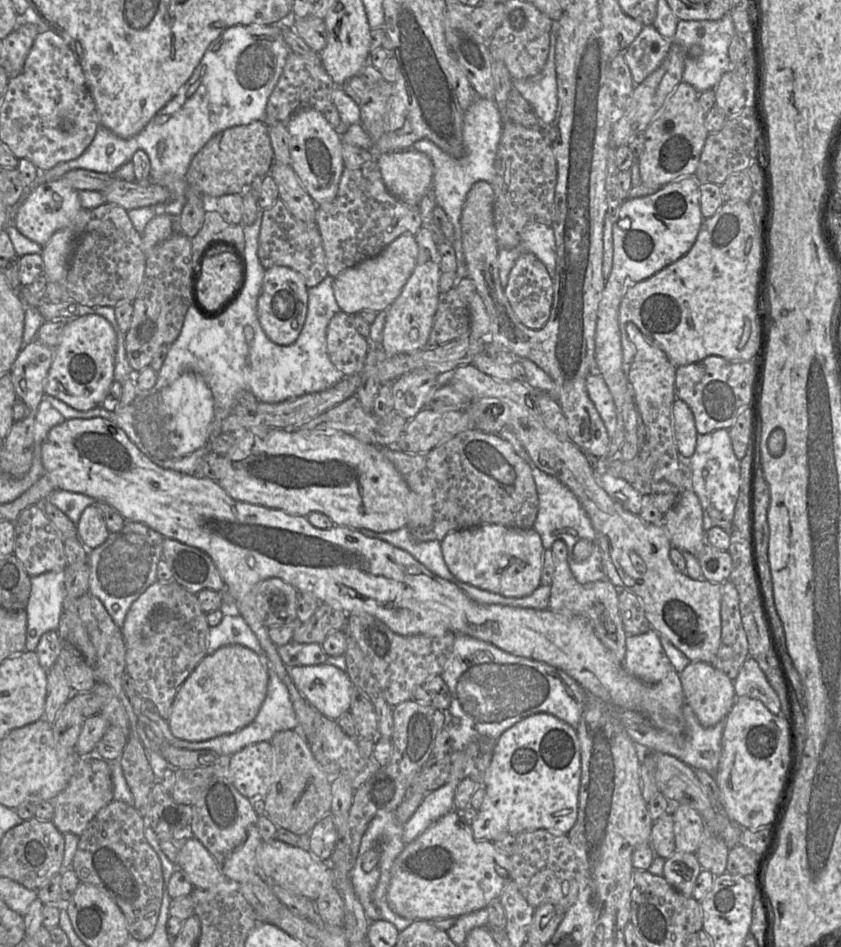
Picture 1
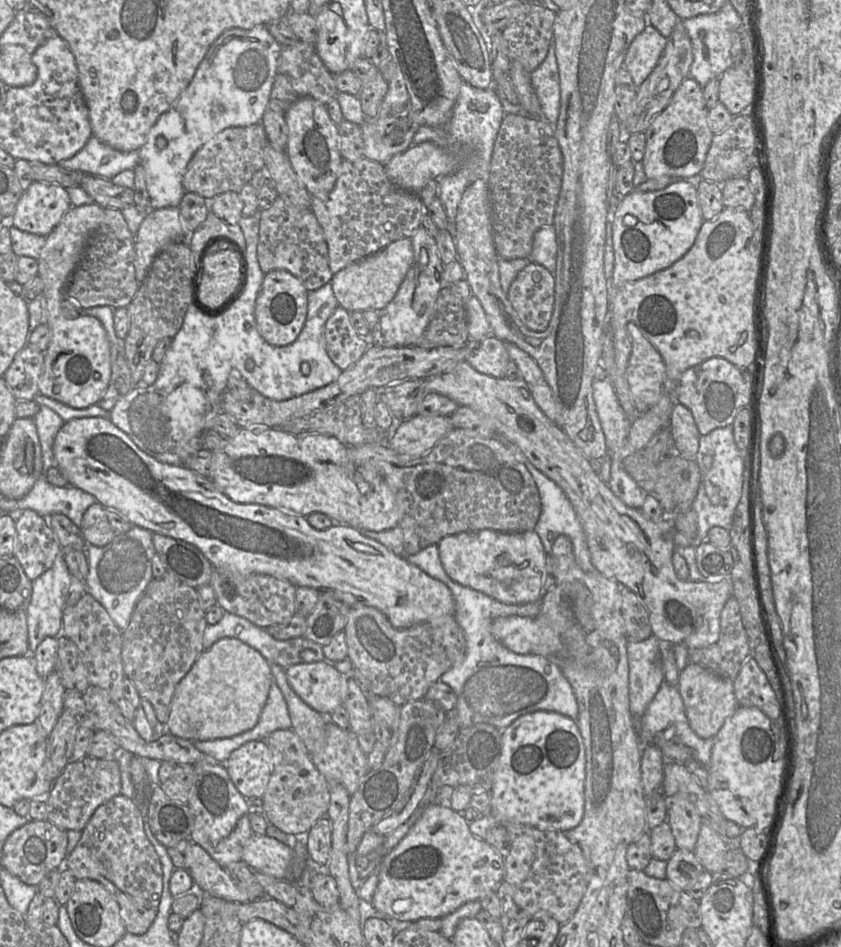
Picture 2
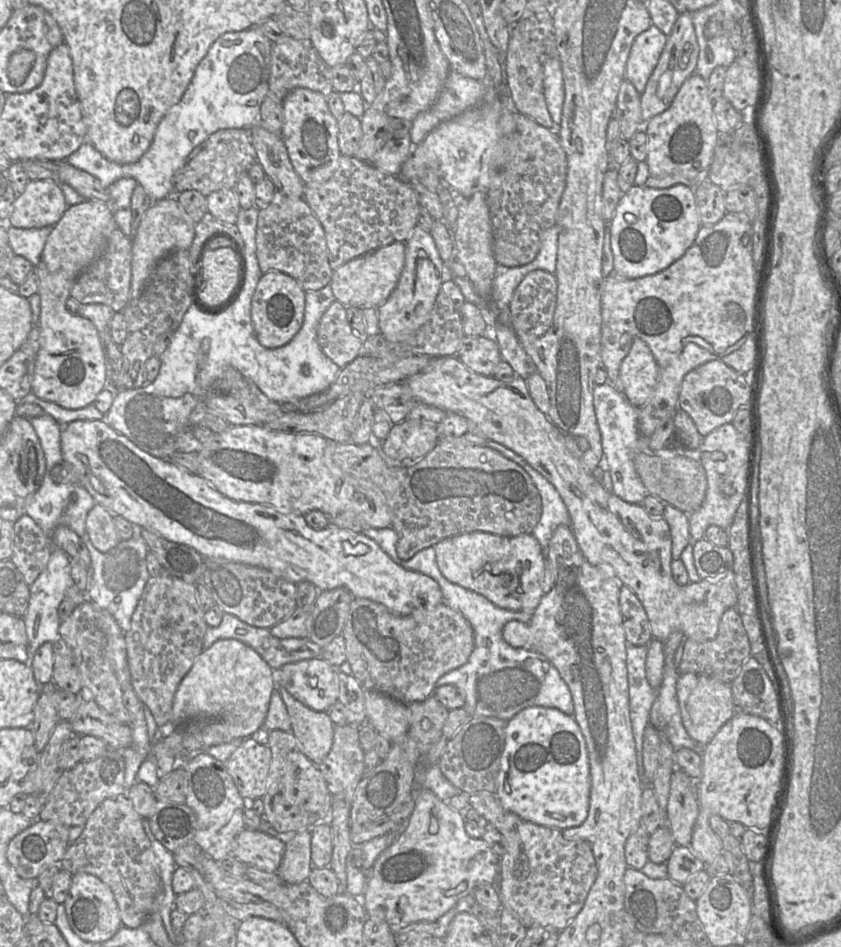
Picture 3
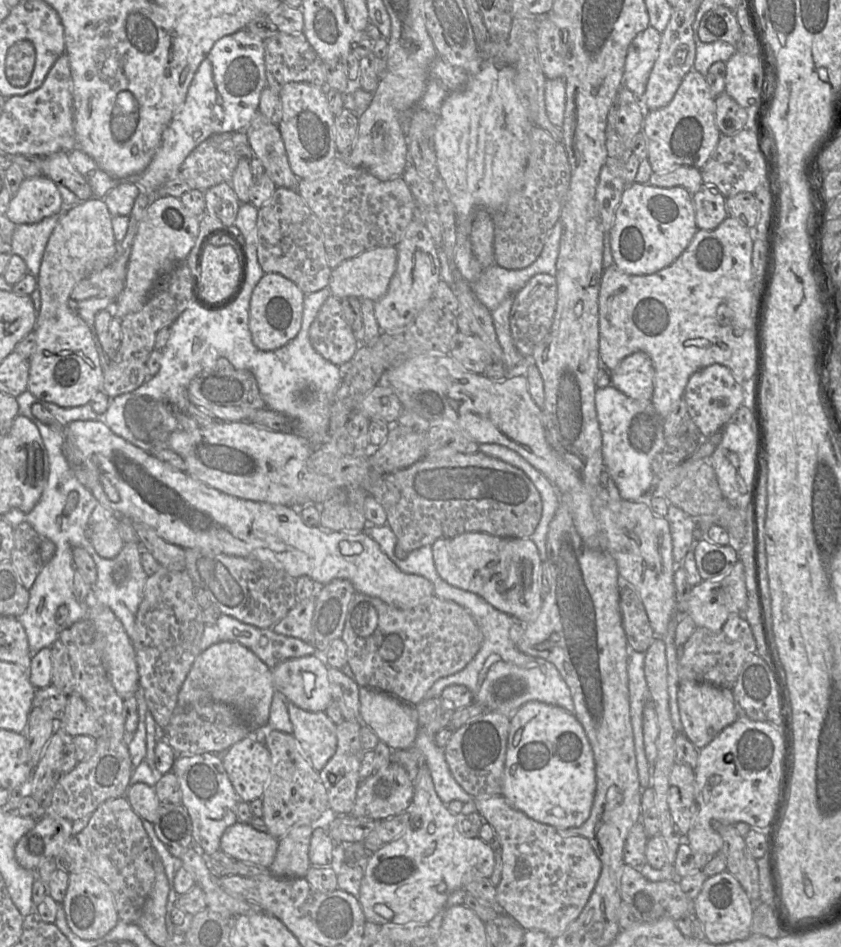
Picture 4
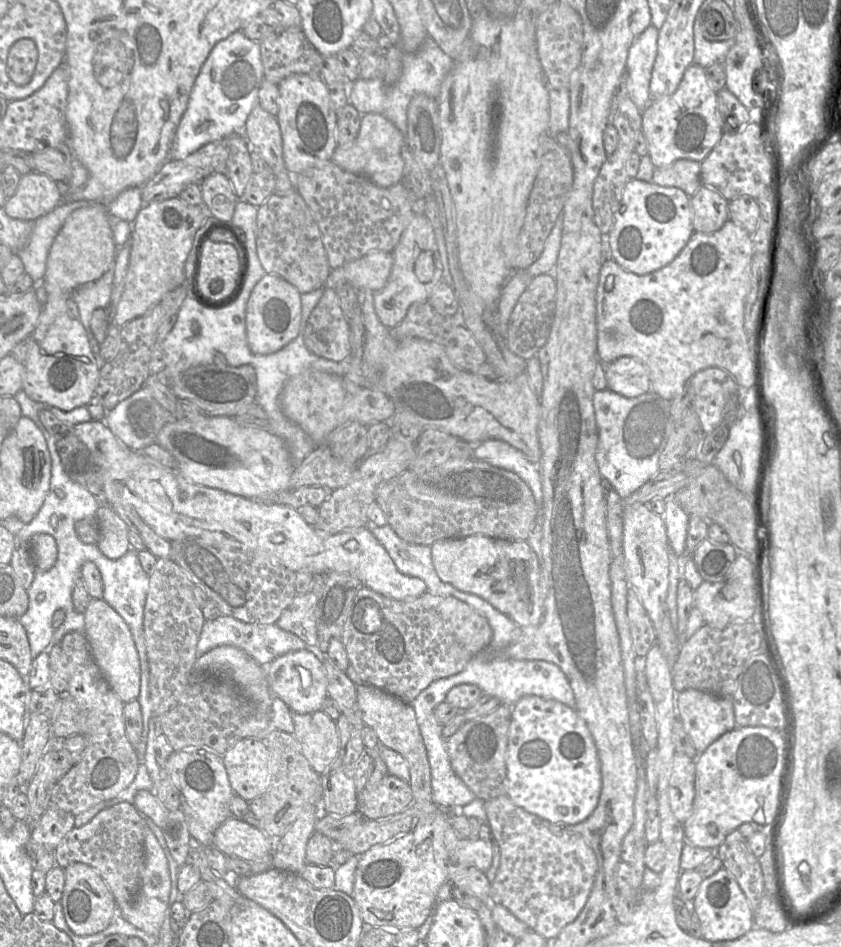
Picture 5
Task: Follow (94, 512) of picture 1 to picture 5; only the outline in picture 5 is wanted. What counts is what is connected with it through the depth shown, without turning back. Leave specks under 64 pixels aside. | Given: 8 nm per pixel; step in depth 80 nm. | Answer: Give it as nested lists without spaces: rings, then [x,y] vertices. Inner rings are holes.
[[[101,504],[95,514],[99,529],[97,547],[111,560],[121,558],[129,549],[128,527],[107,504]]]

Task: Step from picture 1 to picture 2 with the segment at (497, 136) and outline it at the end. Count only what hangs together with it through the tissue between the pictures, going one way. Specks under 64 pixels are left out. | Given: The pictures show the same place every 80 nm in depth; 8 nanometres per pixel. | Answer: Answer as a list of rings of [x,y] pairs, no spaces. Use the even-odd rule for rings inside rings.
[[[463,83],[449,122],[441,127],[423,125],[413,136],[411,146],[431,141],[456,157],[460,163],[452,173],[441,177],[437,197],[441,200],[448,219],[448,231],[455,239],[456,215],[466,188],[477,179],[487,181],[495,140],[506,112],[492,87],[481,89]]]

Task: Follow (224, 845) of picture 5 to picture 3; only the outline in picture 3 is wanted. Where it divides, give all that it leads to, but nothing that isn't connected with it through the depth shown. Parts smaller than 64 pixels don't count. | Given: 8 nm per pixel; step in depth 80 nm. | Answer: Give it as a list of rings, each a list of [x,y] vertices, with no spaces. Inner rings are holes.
[[[245,828],[233,843],[233,856],[247,866],[277,873],[285,851],[285,842],[259,830]]]

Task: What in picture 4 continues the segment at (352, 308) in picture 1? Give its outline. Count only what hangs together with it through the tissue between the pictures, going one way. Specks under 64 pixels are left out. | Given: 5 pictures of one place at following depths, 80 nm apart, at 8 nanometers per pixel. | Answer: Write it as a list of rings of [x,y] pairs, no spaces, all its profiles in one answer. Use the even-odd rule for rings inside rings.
[[[374,247],[354,258],[341,262],[333,268],[330,274],[328,289],[331,295],[339,300],[355,296],[359,299],[377,301],[387,291],[389,282],[395,272],[397,262],[397,250],[392,247]]]

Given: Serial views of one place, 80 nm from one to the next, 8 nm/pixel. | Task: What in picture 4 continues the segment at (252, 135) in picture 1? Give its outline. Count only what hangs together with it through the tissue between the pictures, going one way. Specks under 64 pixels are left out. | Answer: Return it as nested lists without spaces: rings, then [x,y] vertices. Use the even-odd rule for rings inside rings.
[[[233,131],[228,133],[215,134],[205,141],[200,143],[183,161],[180,167],[170,175],[167,180],[160,185],[154,193],[149,193],[154,197],[164,197],[164,196],[173,196],[180,198],[180,196],[190,190],[198,189],[201,191],[206,191],[210,187],[213,187],[222,182],[230,182],[232,179],[234,170],[241,158],[248,158],[254,156],[252,149],[249,145],[249,141],[245,131]]]

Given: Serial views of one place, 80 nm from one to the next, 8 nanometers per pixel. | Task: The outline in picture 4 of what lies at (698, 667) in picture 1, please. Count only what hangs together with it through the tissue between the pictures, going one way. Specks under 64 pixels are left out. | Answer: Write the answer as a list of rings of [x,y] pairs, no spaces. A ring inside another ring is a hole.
[[[681,680],[677,700],[683,733],[698,749],[706,747],[723,729],[738,719],[732,689],[705,682]]]

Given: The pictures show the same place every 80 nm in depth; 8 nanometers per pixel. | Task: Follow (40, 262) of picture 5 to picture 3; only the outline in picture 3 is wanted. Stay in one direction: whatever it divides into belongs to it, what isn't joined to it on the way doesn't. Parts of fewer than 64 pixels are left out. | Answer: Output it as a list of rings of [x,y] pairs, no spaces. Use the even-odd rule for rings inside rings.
[[[53,226],[42,228],[8,228],[9,245],[15,255],[28,259],[34,267],[41,261],[42,252]]]

